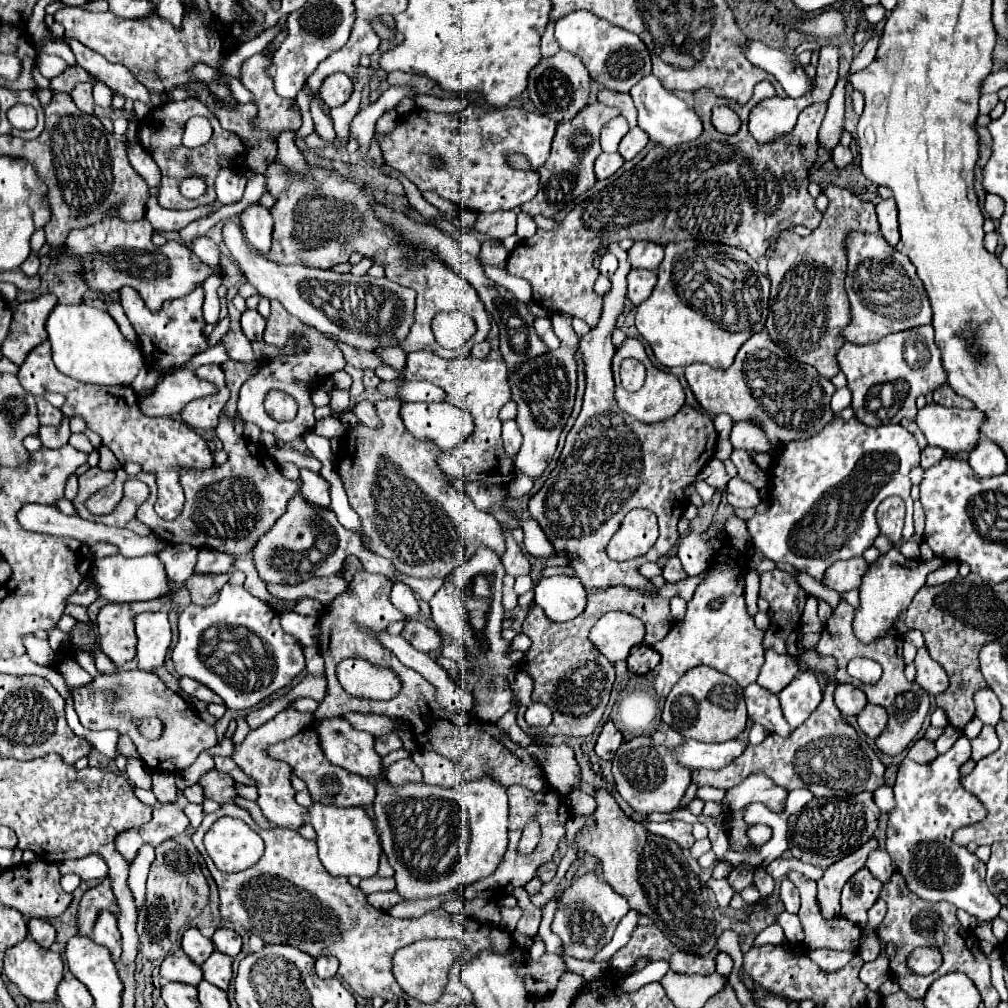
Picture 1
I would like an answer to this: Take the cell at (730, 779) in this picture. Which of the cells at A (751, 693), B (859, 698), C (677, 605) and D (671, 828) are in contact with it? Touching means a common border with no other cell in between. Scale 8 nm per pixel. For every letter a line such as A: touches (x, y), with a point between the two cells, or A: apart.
A: touches (781, 735)
B: touches (835, 703)
C: apart
D: apart

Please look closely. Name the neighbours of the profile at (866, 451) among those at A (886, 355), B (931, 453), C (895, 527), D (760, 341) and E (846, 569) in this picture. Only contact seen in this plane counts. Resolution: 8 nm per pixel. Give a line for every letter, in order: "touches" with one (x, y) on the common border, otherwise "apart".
A: touches (874, 426)
B: touches (920, 457)
C: touches (904, 513)
D: touches (809, 437)
E: touches (838, 560)

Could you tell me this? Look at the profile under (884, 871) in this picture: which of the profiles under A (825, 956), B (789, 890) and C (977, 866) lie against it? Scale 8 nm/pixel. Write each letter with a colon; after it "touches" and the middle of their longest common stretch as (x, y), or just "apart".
A: apart
B: apart
C: touches (890, 857)

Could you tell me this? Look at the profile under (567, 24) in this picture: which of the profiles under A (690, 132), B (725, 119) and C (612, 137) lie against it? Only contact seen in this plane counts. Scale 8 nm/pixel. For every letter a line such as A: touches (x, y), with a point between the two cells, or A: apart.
A: touches (638, 82)
B: apart
C: apart

